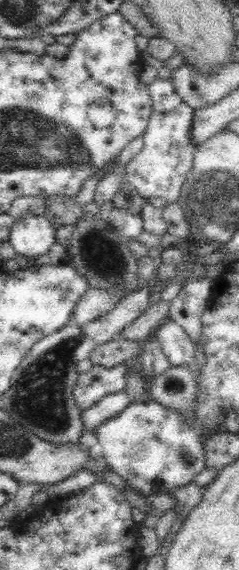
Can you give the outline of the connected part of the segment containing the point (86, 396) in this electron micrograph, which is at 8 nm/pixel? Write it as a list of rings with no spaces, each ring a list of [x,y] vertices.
[[[123,363],[109,368],[93,365],[87,372],[79,373],[73,388],[77,406],[84,411],[111,392],[123,394],[126,375],[127,369]]]

